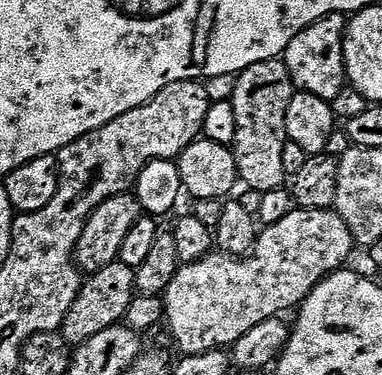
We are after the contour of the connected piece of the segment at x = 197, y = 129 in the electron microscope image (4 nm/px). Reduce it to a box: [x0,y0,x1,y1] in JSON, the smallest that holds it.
[56,80,210,204]

